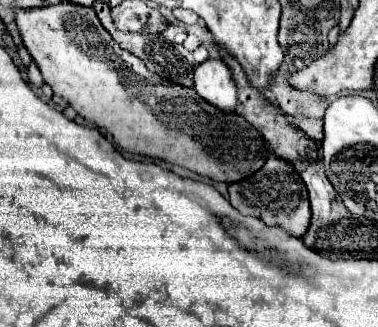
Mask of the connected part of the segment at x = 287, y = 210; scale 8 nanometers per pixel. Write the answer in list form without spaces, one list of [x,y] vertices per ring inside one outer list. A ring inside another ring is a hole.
[[[271,156],[263,164],[263,168],[239,182],[229,184],[229,202],[245,216],[255,216],[263,220],[267,226],[279,226],[287,234],[301,238],[311,220],[311,208],[307,198],[307,188],[301,176],[293,170],[293,166],[285,164],[283,160]]]

